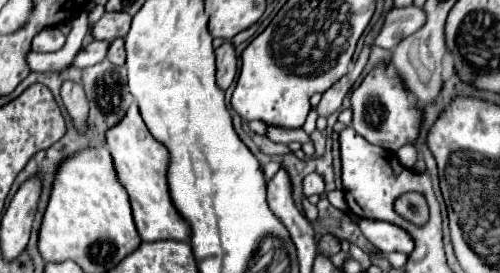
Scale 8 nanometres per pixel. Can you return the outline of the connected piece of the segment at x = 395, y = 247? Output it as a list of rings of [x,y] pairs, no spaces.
[[[359,220],[359,228],[363,232],[363,236],[381,252],[389,254],[389,252],[405,252],[409,254],[413,250],[413,240],[411,236],[389,224],[389,222],[375,222],[375,220]]]

